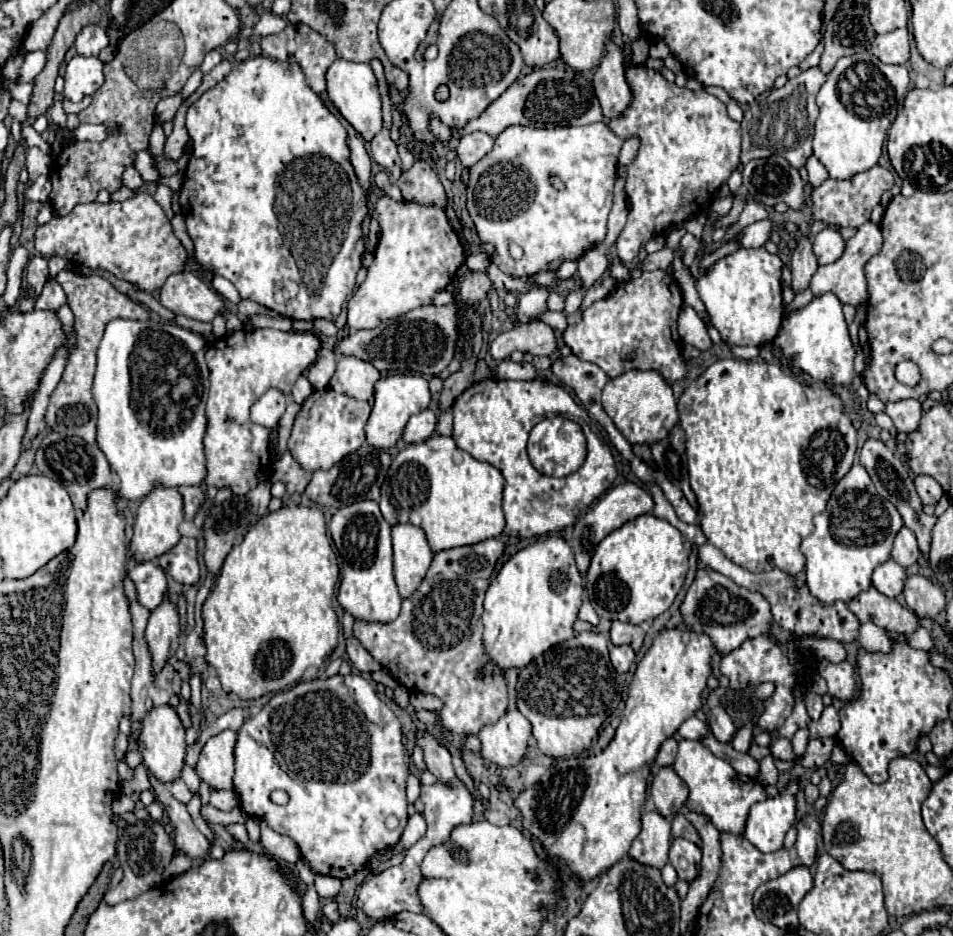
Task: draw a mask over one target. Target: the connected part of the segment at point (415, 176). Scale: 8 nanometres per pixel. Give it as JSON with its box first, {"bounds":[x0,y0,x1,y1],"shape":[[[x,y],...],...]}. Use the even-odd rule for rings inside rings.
{"bounds":[396,160,446,208],"shape":[[[418,160],[408,172],[402,172],[402,176],[396,180],[396,186],[406,200],[446,208],[446,192],[432,166],[424,160]]]}

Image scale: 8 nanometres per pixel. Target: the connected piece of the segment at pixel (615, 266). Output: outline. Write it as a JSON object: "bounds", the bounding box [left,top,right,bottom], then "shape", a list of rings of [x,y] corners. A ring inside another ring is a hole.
{"bounds":[608,256,632,282],"shape":[[[608,256],[608,260],[610,260],[610,274],[618,280],[618,282],[628,282],[630,278],[632,278],[632,272],[622,264],[622,262],[614,262],[612,260],[612,256]]]}

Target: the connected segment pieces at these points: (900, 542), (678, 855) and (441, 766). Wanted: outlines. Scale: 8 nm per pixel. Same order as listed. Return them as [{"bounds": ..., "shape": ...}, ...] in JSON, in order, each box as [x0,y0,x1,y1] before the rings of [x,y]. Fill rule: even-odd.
[{"bounds":[892,528,920,568],"shape":[[[902,528],[896,536],[894,548],[892,548],[892,560],[896,560],[904,568],[920,560],[920,548],[916,544],[916,536],[908,528]]]},{"bounds":[670,838,702,882],"shape":[[[676,838],[672,842],[670,864],[676,868],[680,880],[694,882],[694,878],[698,878],[700,862],[702,862],[702,852],[694,842],[684,840],[684,838]]]},{"bounds":[416,732,456,784],"shape":[[[424,732],[416,744],[424,750],[424,760],[426,768],[444,784],[454,784],[456,782],[456,772],[452,766],[452,756],[444,744],[440,744],[434,736]]]}]

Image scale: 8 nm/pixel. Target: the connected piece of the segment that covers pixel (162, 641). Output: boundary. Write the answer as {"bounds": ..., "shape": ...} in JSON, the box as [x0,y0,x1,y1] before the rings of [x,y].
{"bounds":[146,602,178,674],"shape":[[[162,602],[156,610],[150,614],[150,622],[146,628],[146,644],[150,650],[150,656],[154,658],[154,674],[162,670],[162,666],[168,662],[168,658],[178,648],[178,610],[172,602]]]}

